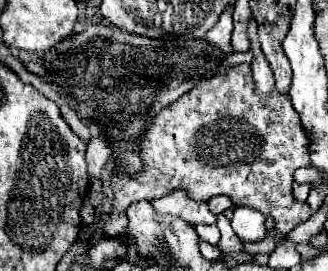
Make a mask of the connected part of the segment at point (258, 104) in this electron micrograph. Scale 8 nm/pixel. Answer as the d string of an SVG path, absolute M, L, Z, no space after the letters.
M246 63L232 67L228 73L200 81L170 107L162 109L150 127L142 133L142 139L136 143L136 151L144 167L134 175L112 173L110 177L114 199L108 221L100 229L102 237L118 237L126 231L126 207L134 201L148 197L158 199L178 189L186 189L186 195L198 203L206 203L214 195L228 195L236 205L248 205L262 211L264 215L272 215L276 219L276 229L282 235L310 219L310 207L292 197L294 171L310 165L310 137L306 135L298 113L286 97L278 95L276 91L270 97L258 97L254 93L254 81Z

